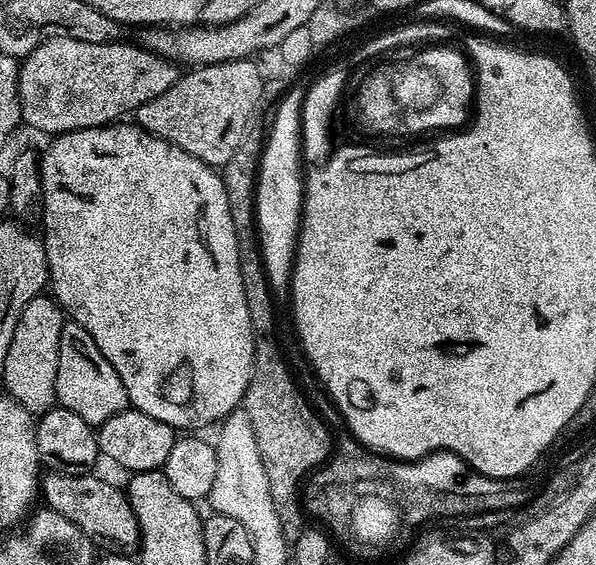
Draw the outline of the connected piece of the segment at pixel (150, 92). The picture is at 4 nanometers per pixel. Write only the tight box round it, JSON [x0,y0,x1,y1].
[19,37,180,137]

